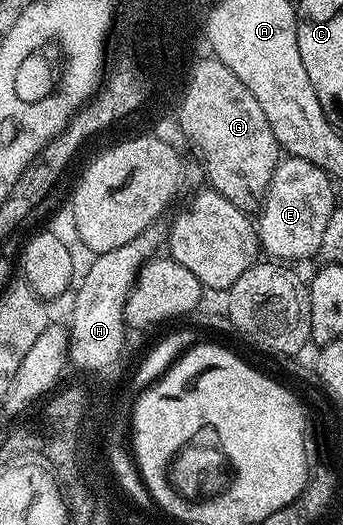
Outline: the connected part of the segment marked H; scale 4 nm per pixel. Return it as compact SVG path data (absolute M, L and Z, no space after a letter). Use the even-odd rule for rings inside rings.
M159 224L151 225L142 235L114 247L114 251L97 253L91 259L88 270L79 274L72 297L72 325L68 331L68 359L76 358L80 365L117 364L120 352L124 349L124 304L130 295L132 285L147 261L161 252L166 241L166 233Z

